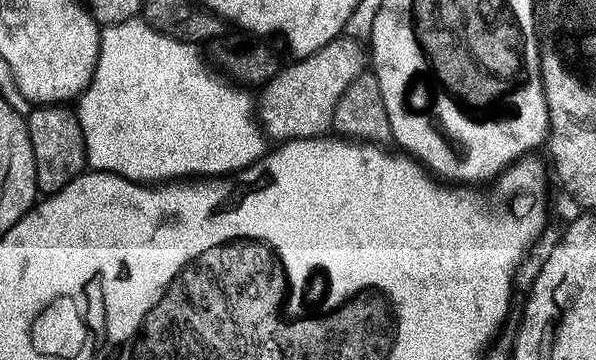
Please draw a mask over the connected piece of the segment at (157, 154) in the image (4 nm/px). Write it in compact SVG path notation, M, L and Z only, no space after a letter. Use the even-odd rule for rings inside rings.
M129 20L126 22L113 22L105 25L100 31L100 51L96 67L92 73L92 79L88 81L88 87L78 99L78 121L84 133L84 147L88 157L88 166L93 171L104 170L108 174L117 174L123 178L128 178L132 182L141 184L156 184L161 180L171 179L173 176L184 176L187 170L197 170L200 176L228 176L238 170L243 170L246 166L251 166L256 162L266 150L266 142L258 133L257 127L248 119L248 113L253 113L254 98L247 94L249 91L244 88L240 90L227 90L224 82L212 70L207 70L200 63L200 54L195 45L180 42L176 38L171 38L165 34L160 34L153 26L149 26L143 20Z

